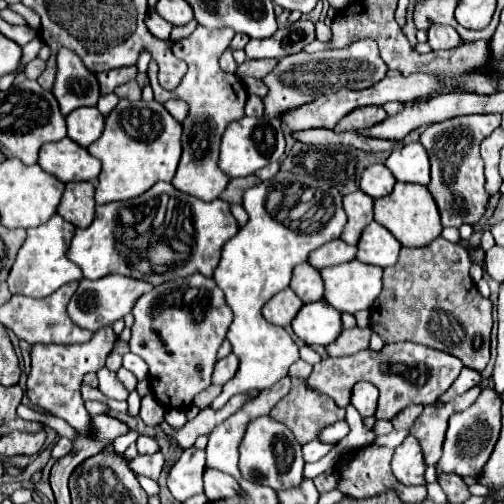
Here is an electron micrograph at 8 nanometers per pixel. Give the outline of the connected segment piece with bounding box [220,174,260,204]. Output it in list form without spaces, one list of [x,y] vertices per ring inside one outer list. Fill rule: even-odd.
[[[252,174],[252,176],[246,176],[246,178],[230,180],[228,186],[226,186],[226,190],[220,194],[220,198],[226,200],[226,202],[238,202],[238,204],[240,204],[240,202],[242,202],[242,194],[244,194],[248,188],[256,186],[256,184],[260,184],[260,178],[256,178],[254,174]]]

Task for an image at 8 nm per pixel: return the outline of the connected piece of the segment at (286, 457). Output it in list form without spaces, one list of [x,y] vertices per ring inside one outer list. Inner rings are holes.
[[[260,416],[252,420],[244,432],[244,438],[240,442],[240,474],[246,480],[252,480],[256,484],[268,484],[274,490],[286,490],[294,488],[302,482],[302,446],[292,436],[290,428],[286,424],[278,424],[278,420],[272,420],[270,416]]]

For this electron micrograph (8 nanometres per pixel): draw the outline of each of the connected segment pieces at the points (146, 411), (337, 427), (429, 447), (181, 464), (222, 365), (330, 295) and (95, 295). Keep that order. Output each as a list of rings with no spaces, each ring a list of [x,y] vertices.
[[[146,394],[142,398],[142,408],[140,408],[140,418],[148,424],[148,426],[158,426],[164,420],[164,412],[166,408],[156,400],[156,396]]]
[[[340,420],[340,422],[332,424],[332,426],[328,426],[328,428],[320,434],[320,442],[338,442],[338,440],[342,440],[348,432],[350,432],[348,422],[346,422],[346,420]]]
[[[474,386],[462,396],[456,396],[454,400],[446,402],[440,408],[436,408],[434,404],[426,406],[422,416],[414,422],[414,426],[410,428],[410,434],[416,436],[416,440],[420,442],[424,450],[424,460],[428,466],[436,464],[442,456],[442,444],[444,444],[444,434],[448,428],[448,418],[460,410],[466,410],[478,398],[478,394],[480,394],[480,388]]]
[[[186,448],[180,460],[168,474],[168,488],[178,502],[188,500],[194,494],[202,494],[202,474],[206,468],[206,452],[198,448]]]
[[[228,354],[226,358],[216,362],[214,374],[212,374],[212,384],[226,384],[238,370],[238,358],[236,354]]]
[[[352,260],[320,270],[324,300],[338,312],[368,310],[382,290],[382,268]]]
[[[110,274],[100,280],[80,280],[78,290],[74,292],[70,304],[68,304],[68,316],[82,328],[88,328],[96,332],[102,326],[110,326],[114,320],[124,318],[128,312],[132,312],[136,300],[150,292],[154,286],[144,280],[134,280],[120,274]]]

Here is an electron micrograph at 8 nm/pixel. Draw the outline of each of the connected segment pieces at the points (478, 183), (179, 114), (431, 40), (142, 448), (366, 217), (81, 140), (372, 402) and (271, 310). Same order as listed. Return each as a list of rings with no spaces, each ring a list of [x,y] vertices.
[[[474,114],[430,124],[420,134],[420,144],[426,148],[432,164],[432,180],[428,190],[438,204],[442,226],[474,226],[486,212],[490,196],[484,190],[484,162],[480,158],[480,144],[484,136],[490,136],[498,126],[500,114]]]
[[[168,100],[164,106],[166,106],[166,110],[168,110],[178,122],[186,120],[186,116],[188,116],[188,104],[186,104],[184,100]]]
[[[432,26],[428,30],[428,44],[432,46],[432,50],[450,50],[462,44],[462,38],[450,26]]]
[[[140,436],[136,444],[138,444],[140,454],[156,454],[160,450],[156,438],[150,438],[150,436]]]
[[[356,190],[356,192],[344,196],[344,212],[348,216],[348,222],[346,222],[340,238],[346,244],[358,244],[362,230],[374,220],[372,206],[374,206],[374,200],[368,194],[364,194],[362,190]]]
[[[76,108],[76,112],[66,116],[68,138],[76,144],[88,148],[96,138],[100,138],[104,130],[104,116],[98,108]]]
[[[360,382],[354,386],[354,392],[352,392],[352,406],[364,416],[374,416],[376,412],[376,400],[378,400],[378,390],[368,384],[368,382]]]
[[[282,290],[278,294],[274,294],[262,308],[262,316],[266,316],[268,322],[276,324],[276,326],[288,326],[292,322],[292,318],[296,316],[296,312],[300,310],[302,300],[290,290]]]

